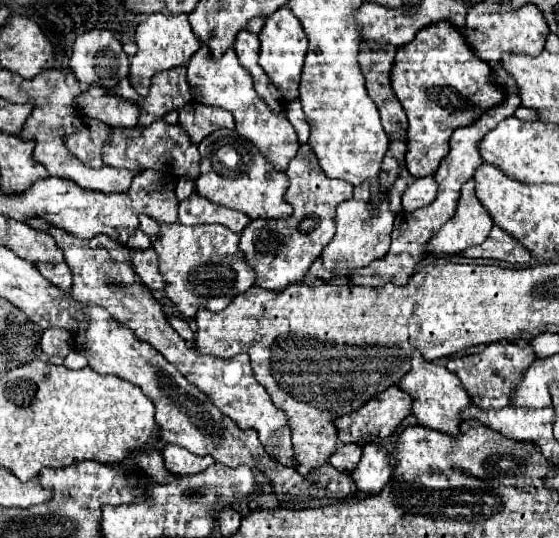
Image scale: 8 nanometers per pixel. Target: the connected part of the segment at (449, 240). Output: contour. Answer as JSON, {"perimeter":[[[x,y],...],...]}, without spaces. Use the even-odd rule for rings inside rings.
{"perimeter":[[[469,179],[461,187],[461,201],[453,219],[449,219],[439,229],[439,233],[429,241],[427,247],[433,255],[461,253],[467,247],[483,243],[491,227],[493,227],[493,221],[489,213],[475,197],[475,181]]]}

